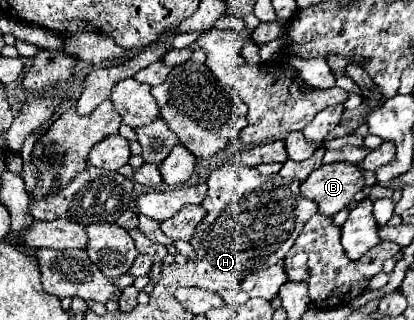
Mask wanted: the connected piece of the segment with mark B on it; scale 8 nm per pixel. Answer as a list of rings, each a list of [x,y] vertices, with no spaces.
[[[337,162],[311,172],[301,184],[301,196],[315,200],[319,214],[335,216],[339,210],[349,206],[363,186],[365,182],[359,166]]]

